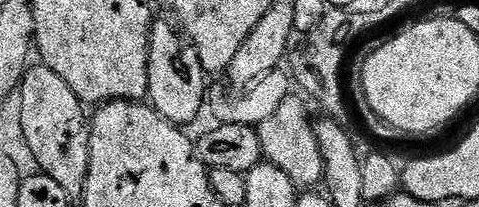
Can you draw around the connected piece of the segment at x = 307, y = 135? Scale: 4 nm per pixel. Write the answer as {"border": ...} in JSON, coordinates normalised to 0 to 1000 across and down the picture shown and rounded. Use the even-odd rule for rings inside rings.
{"border":[[[616,449],[599,464],[578,536],[537,614],[534,643],[545,671],[551,763],[595,826],[622,908],[645,913],[672,879],[676,778],[670,768],[656,589],[651,570],[645,575],[639,483],[622,464]]]}

